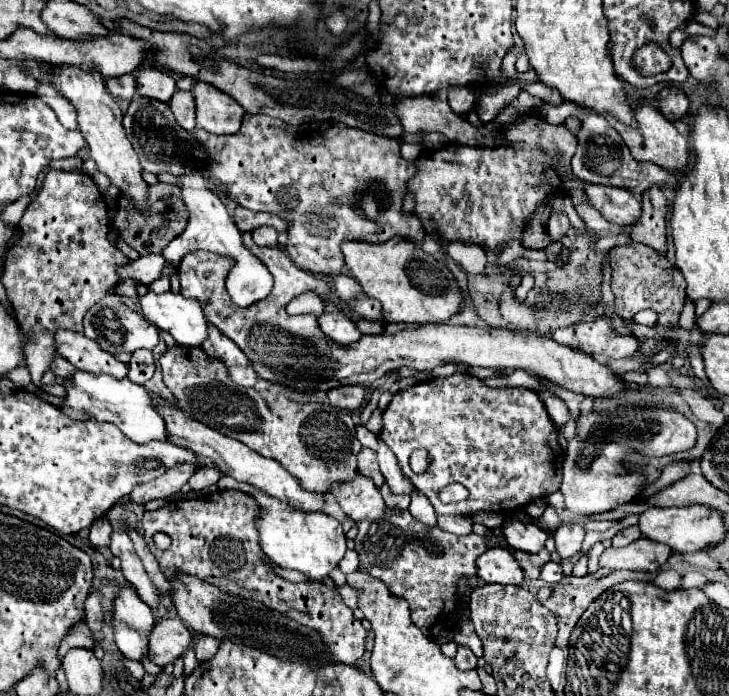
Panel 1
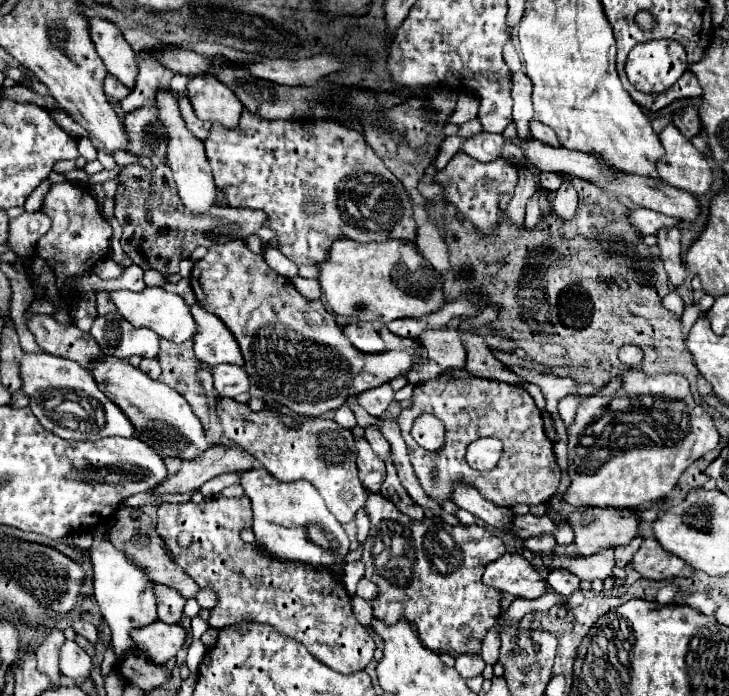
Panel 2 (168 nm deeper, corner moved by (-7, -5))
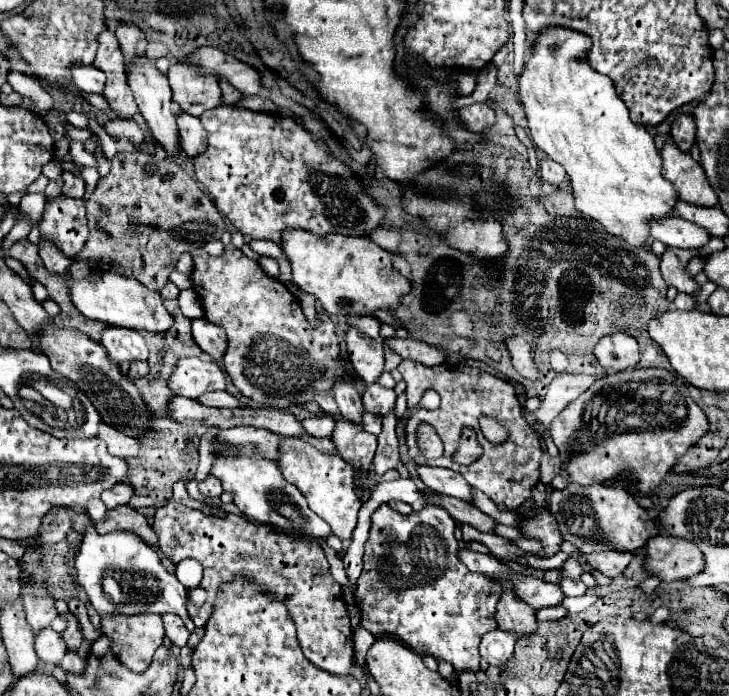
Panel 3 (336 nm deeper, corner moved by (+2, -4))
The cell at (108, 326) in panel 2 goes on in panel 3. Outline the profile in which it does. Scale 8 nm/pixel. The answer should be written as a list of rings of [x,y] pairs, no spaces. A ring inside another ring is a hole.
[[[105,327],[101,333],[101,345],[111,355],[111,361],[123,363],[141,359],[147,361],[147,343],[145,337],[135,329],[125,327]]]

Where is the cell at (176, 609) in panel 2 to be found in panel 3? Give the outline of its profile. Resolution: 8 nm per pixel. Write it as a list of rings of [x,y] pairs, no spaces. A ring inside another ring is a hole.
[[[163,613],[161,615],[163,623],[165,623],[165,631],[167,631],[167,637],[177,645],[177,647],[183,647],[189,639],[189,631],[185,629],[181,617],[173,615],[173,613]]]

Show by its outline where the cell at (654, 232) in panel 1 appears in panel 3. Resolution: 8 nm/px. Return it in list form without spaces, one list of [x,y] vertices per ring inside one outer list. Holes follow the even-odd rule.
[[[667,247],[665,253],[661,255],[661,275],[663,275],[663,279],[671,287],[675,287],[677,291],[683,291],[683,293],[697,293],[699,291],[699,285],[685,271],[687,261],[691,257],[693,257],[691,251],[677,249],[677,247]]]

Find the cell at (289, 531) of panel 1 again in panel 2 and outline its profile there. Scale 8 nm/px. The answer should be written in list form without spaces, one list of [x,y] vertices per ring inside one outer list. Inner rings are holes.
[[[264,466],[240,474],[244,494],[252,500],[256,544],[278,560],[294,560],[312,566],[342,562],[348,554],[348,536],[324,506],[322,496],[310,482],[280,482]]]

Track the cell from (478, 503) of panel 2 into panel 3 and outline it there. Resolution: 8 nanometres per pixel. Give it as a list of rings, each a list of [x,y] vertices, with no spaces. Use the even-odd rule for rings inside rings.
[[[419,467],[417,473],[429,489],[441,495],[451,495],[461,501],[473,503],[473,487],[465,481],[461,473],[453,469],[439,469],[439,467]]]

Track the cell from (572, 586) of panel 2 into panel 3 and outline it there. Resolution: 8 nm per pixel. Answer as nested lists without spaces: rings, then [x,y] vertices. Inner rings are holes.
[[[563,577],[559,581],[559,587],[561,587],[561,591],[563,591],[565,597],[581,597],[587,591],[587,587],[585,587],[583,581],[573,581],[573,579],[567,579],[567,577]]]

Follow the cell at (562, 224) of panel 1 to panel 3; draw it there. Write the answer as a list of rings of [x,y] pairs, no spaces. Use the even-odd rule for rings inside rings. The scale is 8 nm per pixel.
[[[543,159],[541,165],[539,165],[539,171],[541,171],[541,179],[547,181],[547,183],[551,183],[553,187],[561,187],[563,181],[565,181],[565,177],[567,177],[565,169],[559,163],[551,161],[551,159]]]

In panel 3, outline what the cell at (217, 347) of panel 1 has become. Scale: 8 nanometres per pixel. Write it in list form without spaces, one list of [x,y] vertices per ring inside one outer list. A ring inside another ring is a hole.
[[[193,319],[193,339],[211,359],[223,359],[223,353],[227,349],[227,337],[221,325],[215,325],[207,319]]]

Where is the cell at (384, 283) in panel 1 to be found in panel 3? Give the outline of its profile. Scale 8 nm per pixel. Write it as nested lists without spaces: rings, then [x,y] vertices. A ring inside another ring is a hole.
[[[287,231],[283,235],[281,243],[283,253],[291,261],[293,269],[293,283],[307,293],[313,293],[321,305],[323,311],[337,321],[347,317],[361,317],[361,315],[373,315],[379,309],[391,309],[399,307],[401,297],[411,291],[411,285],[407,279],[393,269],[393,255],[385,249],[381,249],[377,243],[369,241],[367,237],[347,237],[347,235],[327,235],[327,239],[315,239],[313,235],[307,235],[305,231]]]

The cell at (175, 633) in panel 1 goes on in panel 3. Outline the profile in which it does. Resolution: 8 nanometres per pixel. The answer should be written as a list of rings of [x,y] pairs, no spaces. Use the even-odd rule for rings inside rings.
[[[103,615],[101,623],[103,633],[113,641],[113,651],[119,657],[119,661],[135,673],[143,673],[149,667],[155,651],[163,645],[165,629],[159,615]]]

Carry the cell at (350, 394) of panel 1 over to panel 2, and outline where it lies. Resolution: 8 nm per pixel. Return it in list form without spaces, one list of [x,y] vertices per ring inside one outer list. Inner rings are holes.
[[[382,384],[380,388],[372,388],[368,392],[362,392],[358,396],[360,406],[370,414],[380,418],[384,414],[384,410],[390,406],[390,402],[394,400],[394,390],[390,388],[390,384]]]

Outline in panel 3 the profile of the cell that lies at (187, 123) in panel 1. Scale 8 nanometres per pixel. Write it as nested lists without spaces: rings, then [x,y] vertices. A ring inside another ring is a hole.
[[[179,111],[177,125],[179,125],[179,139],[183,143],[183,151],[189,157],[195,157],[195,155],[199,155],[199,151],[207,149],[207,133],[203,131],[199,117],[193,117],[193,115],[187,115],[185,111]]]

